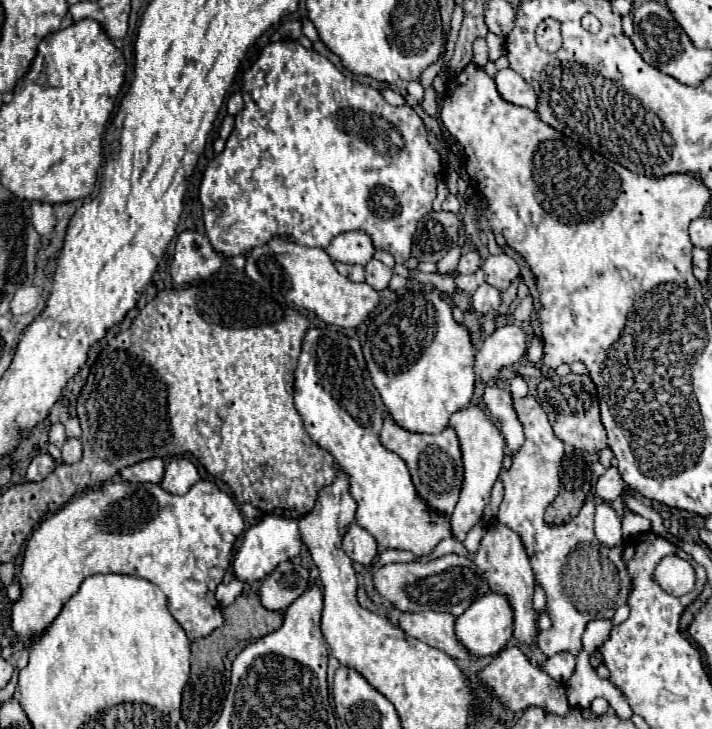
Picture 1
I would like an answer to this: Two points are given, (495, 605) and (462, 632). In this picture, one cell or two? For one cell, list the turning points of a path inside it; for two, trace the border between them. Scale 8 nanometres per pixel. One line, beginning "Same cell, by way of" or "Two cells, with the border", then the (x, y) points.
Same cell, by way of (490, 608)

